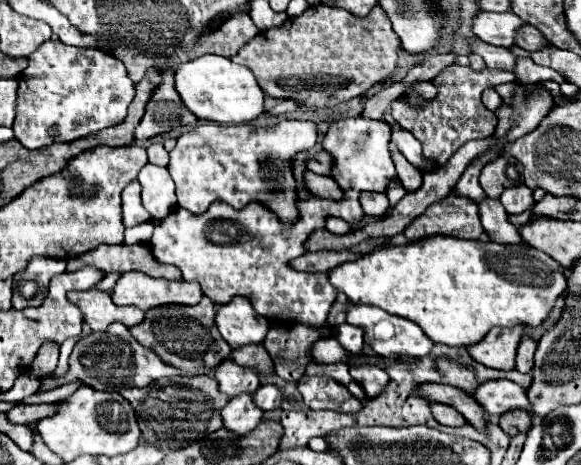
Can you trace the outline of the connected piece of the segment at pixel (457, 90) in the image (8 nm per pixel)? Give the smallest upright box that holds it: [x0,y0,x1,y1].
[391,65,515,165]

